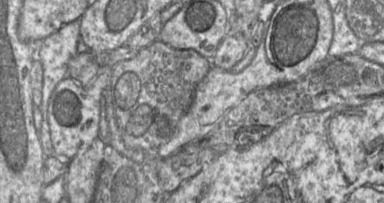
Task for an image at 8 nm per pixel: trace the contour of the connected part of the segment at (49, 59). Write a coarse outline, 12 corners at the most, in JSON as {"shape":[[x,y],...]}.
{"shape":[[80,19],[38,43],[43,67],[41,131],[43,154],[53,156],[49,99],[68,76],[77,54]]}

